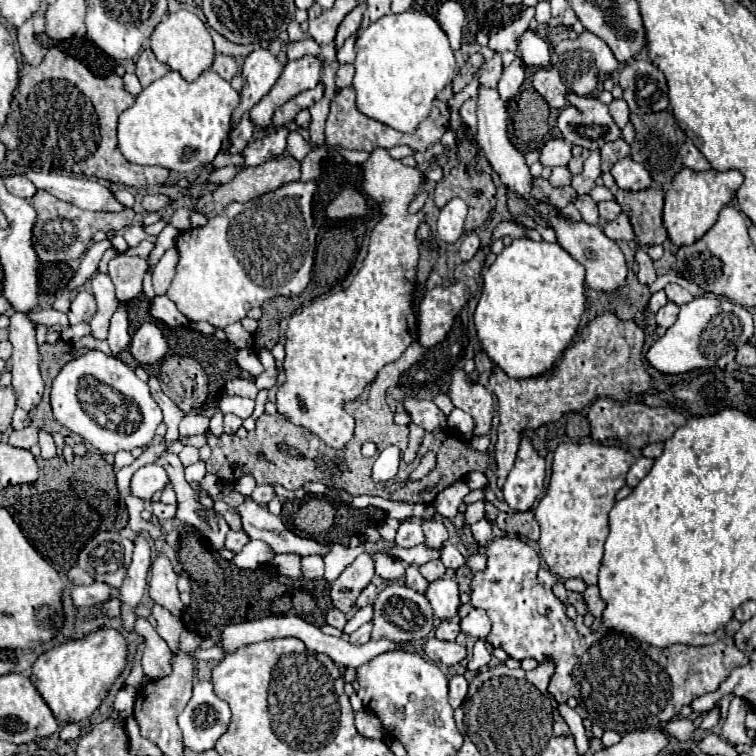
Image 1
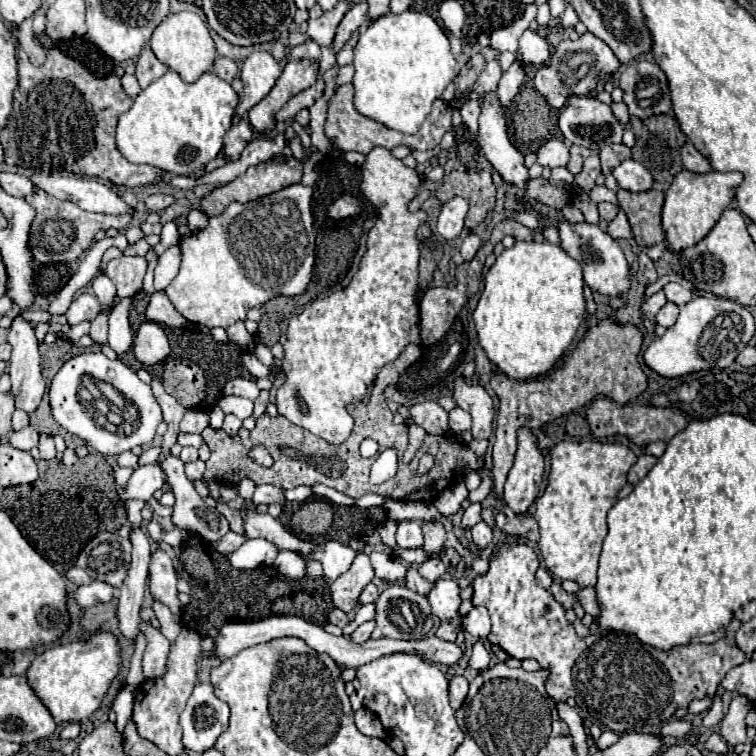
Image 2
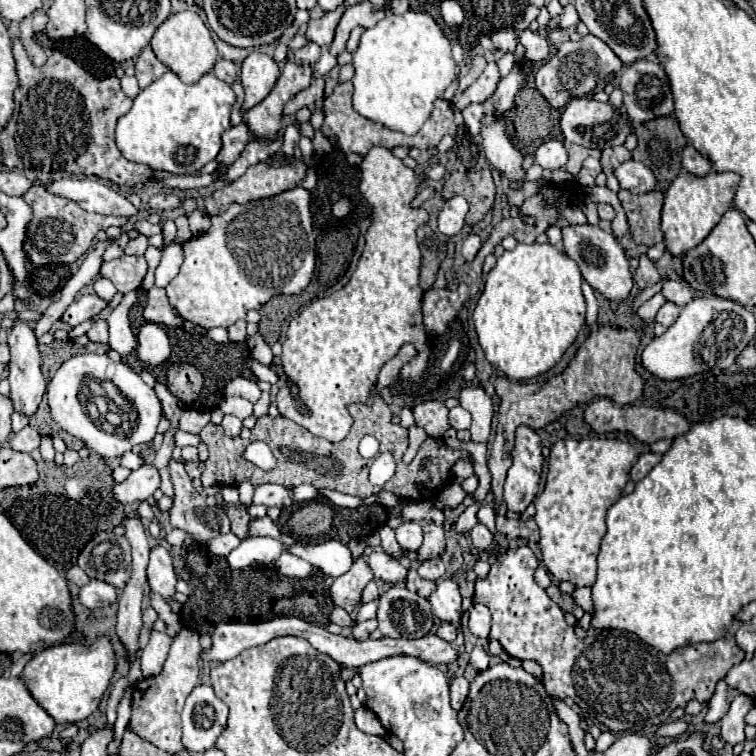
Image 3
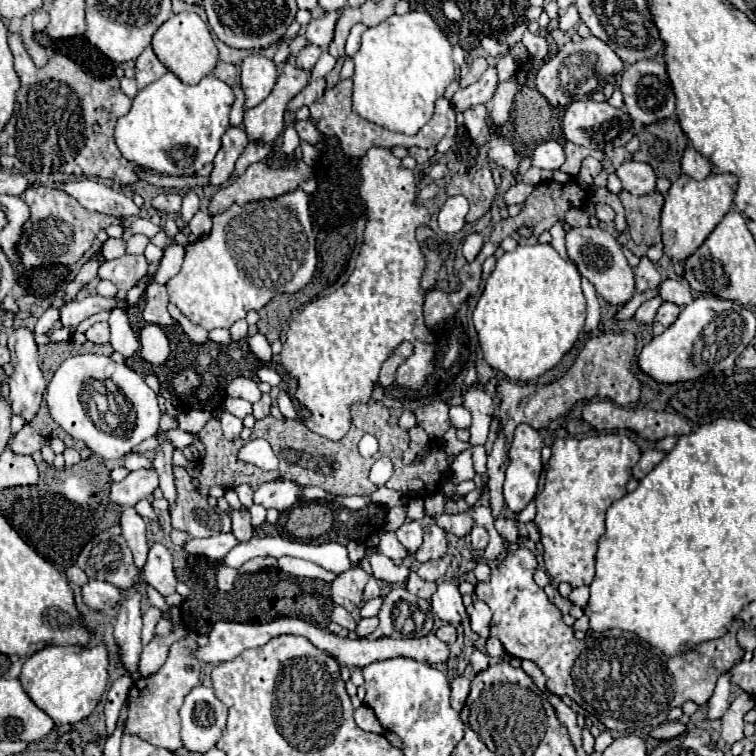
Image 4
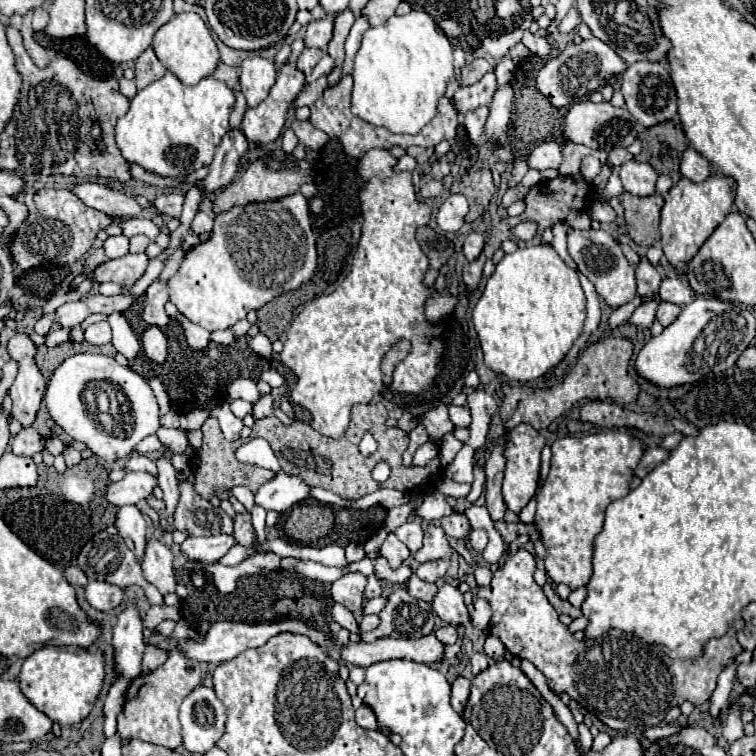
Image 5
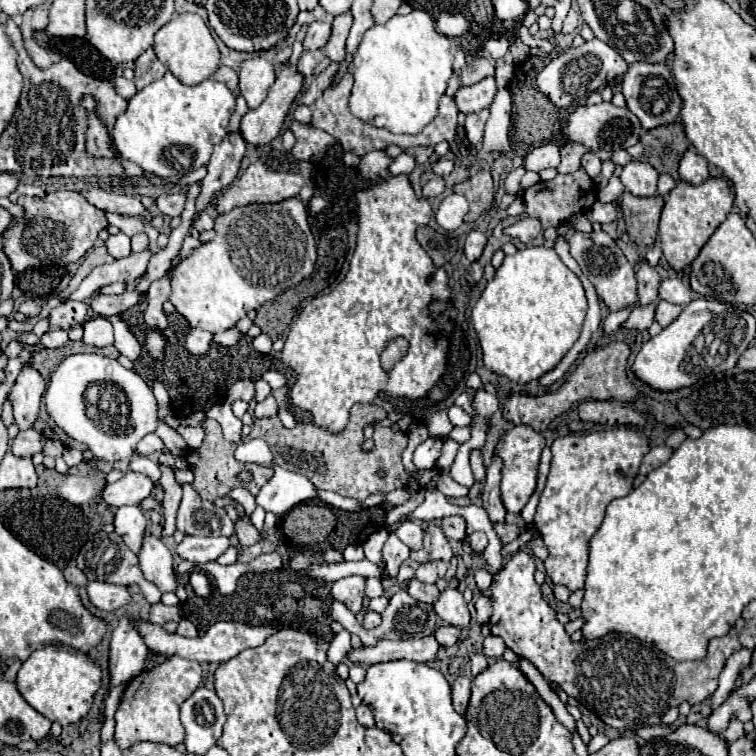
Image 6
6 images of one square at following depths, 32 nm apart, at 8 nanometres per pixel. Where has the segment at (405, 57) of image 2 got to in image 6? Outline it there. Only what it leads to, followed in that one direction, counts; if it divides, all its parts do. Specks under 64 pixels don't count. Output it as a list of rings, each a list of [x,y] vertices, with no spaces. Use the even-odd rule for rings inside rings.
[[[412,10],[406,16],[392,16],[386,24],[372,26],[352,60],[354,66],[354,88],[350,96],[350,110],[356,118],[376,126],[386,128],[394,134],[418,134],[426,124],[438,114],[438,102],[446,92],[448,80],[452,76],[452,46],[444,34],[436,32],[436,22],[424,10]]]

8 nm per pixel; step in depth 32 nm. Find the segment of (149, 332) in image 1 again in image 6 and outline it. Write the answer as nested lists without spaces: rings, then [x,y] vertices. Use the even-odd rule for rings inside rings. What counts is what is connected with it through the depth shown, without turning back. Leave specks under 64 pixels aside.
[[[152,330],[152,332],[146,336],[145,347],[150,356],[156,360],[163,360],[166,345],[166,339],[158,330]]]

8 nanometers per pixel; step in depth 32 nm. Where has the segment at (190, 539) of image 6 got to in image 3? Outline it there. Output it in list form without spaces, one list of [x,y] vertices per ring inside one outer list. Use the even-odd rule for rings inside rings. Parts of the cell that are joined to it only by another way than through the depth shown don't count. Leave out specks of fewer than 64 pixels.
[[[228,532],[228,534],[220,534],[220,536],[212,538],[212,540],[208,540],[206,550],[208,550],[210,556],[220,556],[220,558],[224,558],[224,556],[228,556],[240,542],[242,542],[242,540],[240,540],[238,536],[234,536],[232,532]]]

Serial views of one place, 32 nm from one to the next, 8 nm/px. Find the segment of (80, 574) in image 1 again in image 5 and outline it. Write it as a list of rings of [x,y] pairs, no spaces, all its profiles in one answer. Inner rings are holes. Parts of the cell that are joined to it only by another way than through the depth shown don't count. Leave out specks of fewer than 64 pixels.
[[[68,566],[64,570],[64,576],[72,586],[84,586],[86,584],[86,574],[78,566]]]

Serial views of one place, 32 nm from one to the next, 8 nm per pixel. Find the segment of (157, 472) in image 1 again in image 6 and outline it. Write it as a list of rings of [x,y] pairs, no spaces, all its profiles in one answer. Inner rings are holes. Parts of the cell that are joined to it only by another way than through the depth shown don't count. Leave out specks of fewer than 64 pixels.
[[[126,472],[122,480],[104,486],[102,498],[108,506],[120,508],[126,504],[138,504],[140,500],[152,494],[152,488],[154,484],[148,476],[138,474],[138,472]]]

